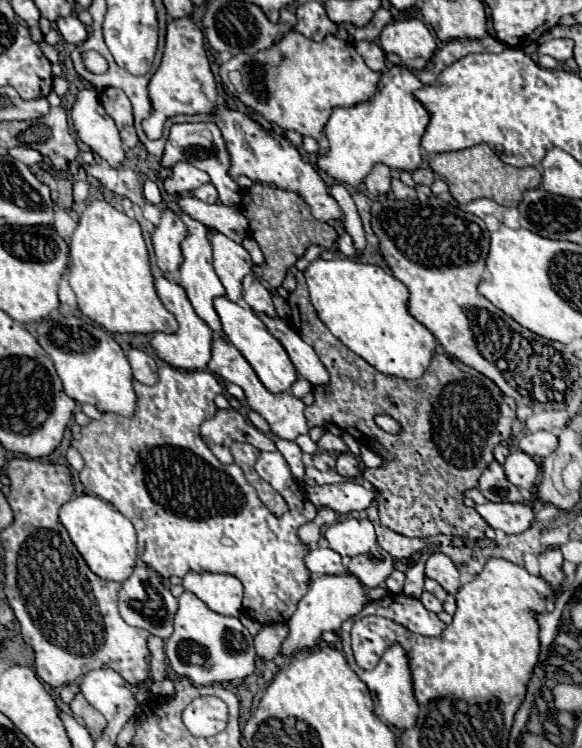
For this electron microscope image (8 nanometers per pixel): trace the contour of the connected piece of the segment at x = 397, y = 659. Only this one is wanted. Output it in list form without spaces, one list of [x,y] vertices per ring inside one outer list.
[[[354,618],[346,620],[342,624],[342,644],[344,644],[344,656],[348,660],[348,666],[360,676],[360,680],[370,688],[372,698],[374,698],[374,710],[376,714],[386,720],[388,724],[400,728],[400,730],[408,730],[416,724],[416,716],[418,716],[418,704],[414,700],[414,692],[412,692],[412,680],[410,680],[410,668],[408,668],[408,660],[406,654],[402,652],[400,646],[394,646],[390,650],[386,650],[386,654],[382,656],[382,660],[378,662],[378,666],[374,670],[362,670],[356,666],[352,650],[350,650],[350,626],[354,624]]]

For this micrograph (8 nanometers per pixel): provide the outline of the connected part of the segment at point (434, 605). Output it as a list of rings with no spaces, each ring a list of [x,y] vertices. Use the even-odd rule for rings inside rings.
[[[422,592],[422,596],[420,596],[420,602],[424,604],[424,608],[426,610],[430,610],[430,612],[442,612],[442,602],[438,602],[438,600],[434,600],[434,596],[430,596],[430,592]]]

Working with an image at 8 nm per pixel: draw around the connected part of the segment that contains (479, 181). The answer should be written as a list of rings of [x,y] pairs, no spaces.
[[[478,144],[458,152],[436,154],[430,160],[430,168],[438,174],[438,178],[442,178],[448,184],[452,196],[460,204],[466,204],[478,198],[490,198],[502,206],[518,206],[522,200],[522,194],[526,190],[538,188],[542,180],[542,174],[536,168],[514,168],[504,164],[486,144]]]

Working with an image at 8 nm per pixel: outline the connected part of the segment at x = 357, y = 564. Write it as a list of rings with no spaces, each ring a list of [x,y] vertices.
[[[358,556],[358,558],[350,560],[346,570],[348,570],[348,574],[356,576],[364,588],[376,588],[380,582],[384,582],[390,576],[390,572],[394,568],[392,568],[392,560],[388,556],[386,556],[386,560],[382,560],[382,564],[374,564],[374,560],[368,560],[368,556]]]

